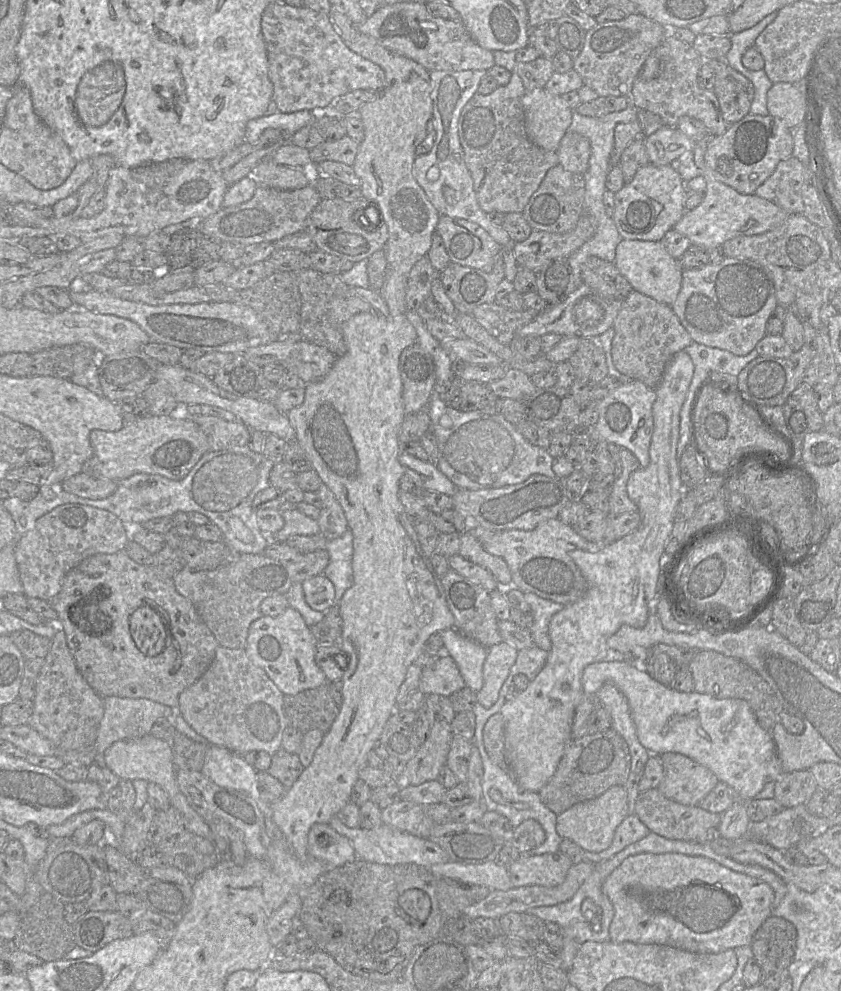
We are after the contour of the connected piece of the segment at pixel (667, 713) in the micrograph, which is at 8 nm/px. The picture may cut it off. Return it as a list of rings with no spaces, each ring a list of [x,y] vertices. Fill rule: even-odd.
[[[630,659],[591,663],[585,667],[581,678],[583,693],[593,695],[606,683],[614,685],[627,699],[631,716],[636,727],[639,742],[650,754],[667,752],[687,756],[708,768],[720,782],[729,785],[737,794],[737,801],[721,817],[716,831],[718,837],[735,842],[744,838],[752,823],[747,815],[747,803],[769,782],[776,782],[783,774],[781,762],[770,732],[764,730],[749,704],[742,699],[717,699],[698,692],[679,692],[654,680],[638,663]]]

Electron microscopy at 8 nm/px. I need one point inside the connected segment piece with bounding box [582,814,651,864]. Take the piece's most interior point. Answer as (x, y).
(631, 829)

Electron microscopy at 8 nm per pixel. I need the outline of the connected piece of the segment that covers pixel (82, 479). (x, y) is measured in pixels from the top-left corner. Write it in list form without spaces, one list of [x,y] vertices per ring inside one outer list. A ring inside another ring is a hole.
[[[80,472],[65,479],[60,488],[83,498],[104,499],[116,491],[117,484],[117,481]]]

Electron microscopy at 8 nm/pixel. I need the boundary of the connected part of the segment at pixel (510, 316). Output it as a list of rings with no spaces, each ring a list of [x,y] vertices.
[[[498,302],[481,304],[472,311],[474,319],[503,345],[510,345],[517,331],[530,323],[535,314],[509,310]]]

